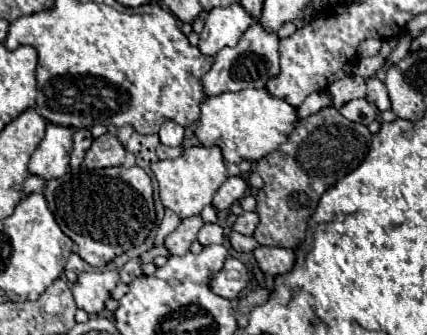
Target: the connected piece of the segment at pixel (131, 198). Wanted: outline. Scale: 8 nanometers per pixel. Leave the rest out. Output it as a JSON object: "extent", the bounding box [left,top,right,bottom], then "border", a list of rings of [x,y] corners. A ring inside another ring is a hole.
{"extent":[45,166,157,268],"border":[[[117,166],[117,168],[103,168],[103,170],[87,170],[87,168],[71,170],[63,178],[47,182],[45,198],[61,230],[77,244],[77,254],[87,264],[97,266],[97,268],[109,264],[123,252],[143,244],[157,220],[151,178],[139,166],[131,166],[131,168]]]}

